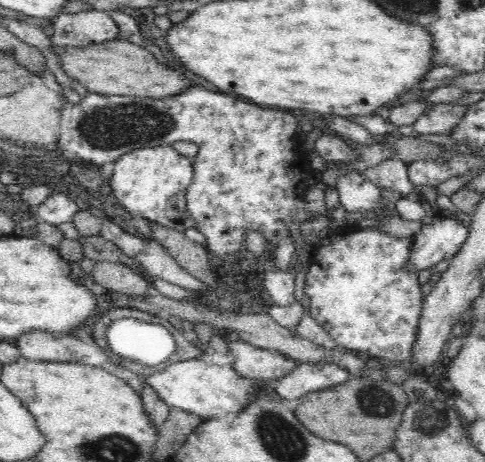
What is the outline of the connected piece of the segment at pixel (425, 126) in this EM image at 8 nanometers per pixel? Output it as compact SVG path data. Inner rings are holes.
M440 103L429 110L426 116L419 118L410 127L410 130L419 134L450 135L468 114L468 111L469 105L466 104Z

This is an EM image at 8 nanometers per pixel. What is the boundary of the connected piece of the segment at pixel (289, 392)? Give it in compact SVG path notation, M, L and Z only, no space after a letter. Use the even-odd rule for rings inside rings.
M302 363L301 368L280 378L280 386L275 391L281 399L295 403L311 392L342 384L348 378L349 374L336 365Z

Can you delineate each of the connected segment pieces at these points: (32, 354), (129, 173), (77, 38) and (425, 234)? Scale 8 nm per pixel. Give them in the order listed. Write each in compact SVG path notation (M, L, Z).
M40 331L28 332L23 334L16 342L23 358L36 362L46 363L68 363L88 366L102 366L106 372L115 374L118 378L125 380L130 386L134 387L140 393L142 384L144 384L144 376L130 372L128 368L122 368L118 364L114 364L112 360L106 358L104 352L100 352L100 346L92 346L86 344L88 340L85 336L52 336L52 334L44 334Z
M173 145L146 146L131 150L114 162L114 174L109 179L112 195L134 219L146 219L150 223L158 223L163 227L184 233L188 228L196 226L196 217L189 208L189 188L197 177L195 164L194 160L180 154Z
M108 11L62 13L53 23L51 42L56 49L82 48L92 43L102 44L119 38L120 26Z
M456 216L450 218L437 217L429 225L423 224L421 229L413 236L413 266L424 270L434 267L440 260L453 258L459 250L459 247L469 238L469 232L468 226L462 220L458 220Z

